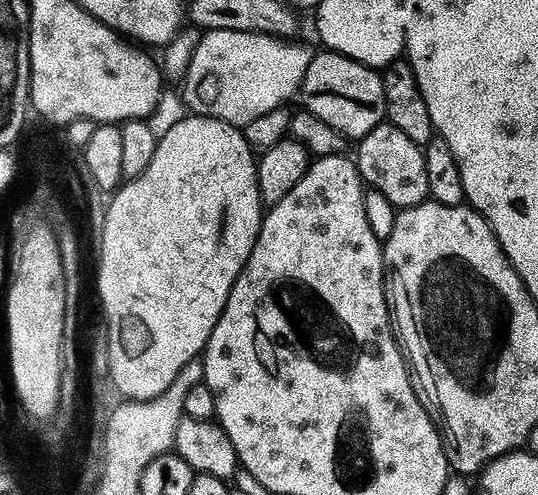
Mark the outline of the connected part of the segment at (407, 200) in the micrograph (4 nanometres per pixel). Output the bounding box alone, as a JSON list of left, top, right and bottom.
[355,121,429,208]

